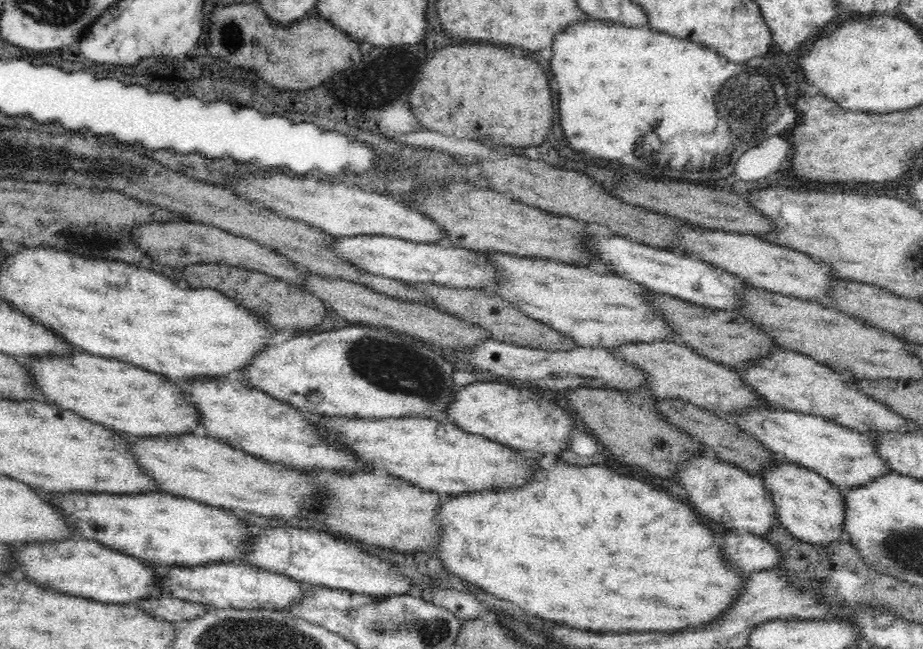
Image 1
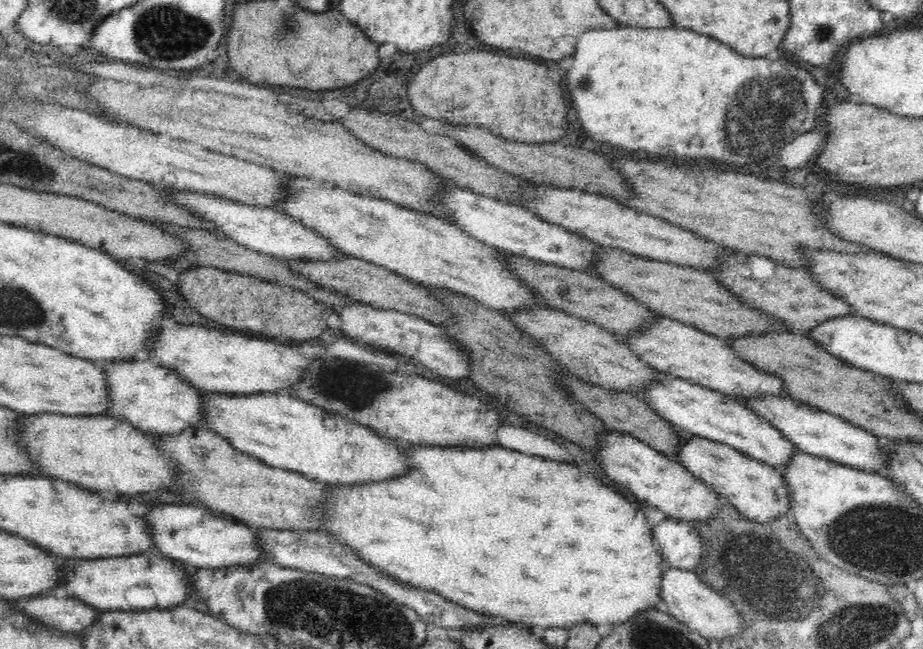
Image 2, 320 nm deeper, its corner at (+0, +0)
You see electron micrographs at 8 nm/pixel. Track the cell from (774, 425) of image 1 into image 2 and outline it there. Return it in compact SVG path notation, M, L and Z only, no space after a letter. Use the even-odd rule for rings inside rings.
M665 376L662 383L652 384L644 394L638 394L640 399L650 404L650 407L666 417L678 428L686 431L689 436L704 437L714 442L729 444L756 460L766 461L778 469L792 466L798 447L790 437L782 433L770 419L758 415L750 405L740 403L731 395L691 383L680 378Z

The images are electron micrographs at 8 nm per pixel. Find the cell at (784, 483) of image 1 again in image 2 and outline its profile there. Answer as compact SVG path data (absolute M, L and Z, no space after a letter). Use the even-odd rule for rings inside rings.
M696 435L682 436L680 456L677 460L686 465L696 477L700 477L722 493L726 502L732 503L740 514L754 522L772 524L778 518L791 516L792 493L788 487L788 479L784 477L781 469L766 461L756 460L729 444L714 442Z

